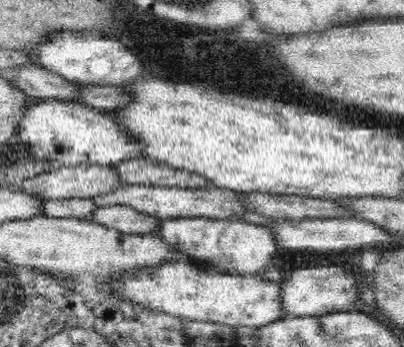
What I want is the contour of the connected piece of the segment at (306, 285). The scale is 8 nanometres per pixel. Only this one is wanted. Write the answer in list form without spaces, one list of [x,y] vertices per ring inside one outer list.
[[[339,267],[291,269],[281,277],[278,284],[283,318],[321,317],[325,314],[351,311],[359,307],[359,285],[355,288],[353,273],[349,273],[345,269],[339,269]]]

